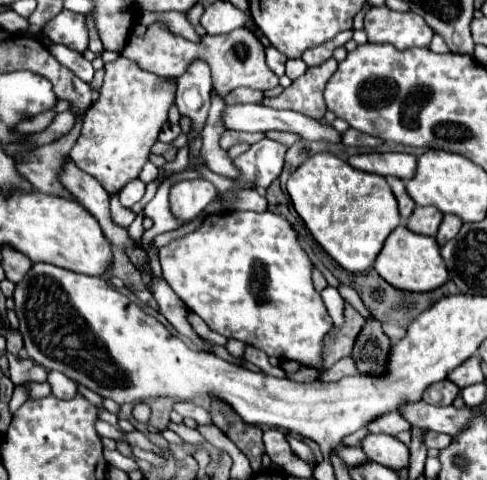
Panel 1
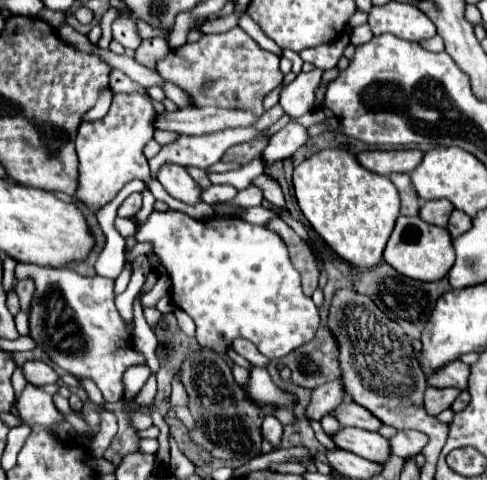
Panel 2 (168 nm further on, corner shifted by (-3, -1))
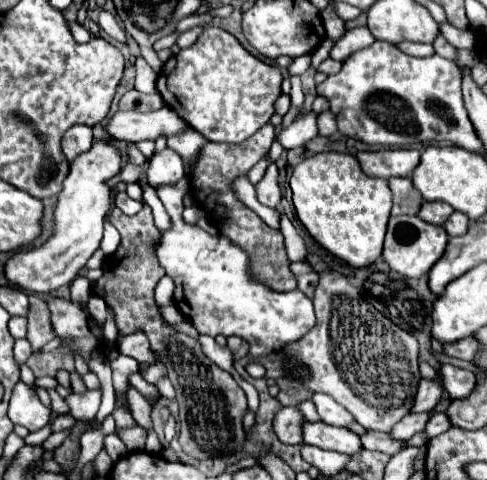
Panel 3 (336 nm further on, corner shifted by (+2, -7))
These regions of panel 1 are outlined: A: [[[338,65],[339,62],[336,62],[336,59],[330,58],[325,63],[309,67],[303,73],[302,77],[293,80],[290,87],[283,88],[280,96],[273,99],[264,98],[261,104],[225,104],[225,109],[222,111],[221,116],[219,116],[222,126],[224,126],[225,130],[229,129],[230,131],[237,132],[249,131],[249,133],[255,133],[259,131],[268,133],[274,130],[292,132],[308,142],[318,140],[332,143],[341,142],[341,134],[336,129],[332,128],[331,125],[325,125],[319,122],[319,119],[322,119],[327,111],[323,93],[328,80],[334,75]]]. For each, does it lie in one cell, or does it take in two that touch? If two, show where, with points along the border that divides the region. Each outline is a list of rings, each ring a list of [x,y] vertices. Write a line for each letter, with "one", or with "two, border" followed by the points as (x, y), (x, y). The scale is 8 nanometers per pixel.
A: two, border (262, 103), (278, 109), (296, 111), (318, 120)

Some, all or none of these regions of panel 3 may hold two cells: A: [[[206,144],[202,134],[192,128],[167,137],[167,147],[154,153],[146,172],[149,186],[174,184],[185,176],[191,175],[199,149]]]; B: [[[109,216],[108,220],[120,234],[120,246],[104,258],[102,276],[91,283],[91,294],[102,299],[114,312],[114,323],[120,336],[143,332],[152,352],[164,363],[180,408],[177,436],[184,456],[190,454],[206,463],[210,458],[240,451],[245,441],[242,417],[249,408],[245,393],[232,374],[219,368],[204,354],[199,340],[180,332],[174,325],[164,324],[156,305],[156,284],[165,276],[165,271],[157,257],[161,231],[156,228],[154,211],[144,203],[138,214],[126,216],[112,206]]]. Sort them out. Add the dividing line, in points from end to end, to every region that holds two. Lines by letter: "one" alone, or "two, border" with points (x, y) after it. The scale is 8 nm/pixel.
A: two, border (167, 147), (172, 148), (181, 158), (186, 175)
B: one

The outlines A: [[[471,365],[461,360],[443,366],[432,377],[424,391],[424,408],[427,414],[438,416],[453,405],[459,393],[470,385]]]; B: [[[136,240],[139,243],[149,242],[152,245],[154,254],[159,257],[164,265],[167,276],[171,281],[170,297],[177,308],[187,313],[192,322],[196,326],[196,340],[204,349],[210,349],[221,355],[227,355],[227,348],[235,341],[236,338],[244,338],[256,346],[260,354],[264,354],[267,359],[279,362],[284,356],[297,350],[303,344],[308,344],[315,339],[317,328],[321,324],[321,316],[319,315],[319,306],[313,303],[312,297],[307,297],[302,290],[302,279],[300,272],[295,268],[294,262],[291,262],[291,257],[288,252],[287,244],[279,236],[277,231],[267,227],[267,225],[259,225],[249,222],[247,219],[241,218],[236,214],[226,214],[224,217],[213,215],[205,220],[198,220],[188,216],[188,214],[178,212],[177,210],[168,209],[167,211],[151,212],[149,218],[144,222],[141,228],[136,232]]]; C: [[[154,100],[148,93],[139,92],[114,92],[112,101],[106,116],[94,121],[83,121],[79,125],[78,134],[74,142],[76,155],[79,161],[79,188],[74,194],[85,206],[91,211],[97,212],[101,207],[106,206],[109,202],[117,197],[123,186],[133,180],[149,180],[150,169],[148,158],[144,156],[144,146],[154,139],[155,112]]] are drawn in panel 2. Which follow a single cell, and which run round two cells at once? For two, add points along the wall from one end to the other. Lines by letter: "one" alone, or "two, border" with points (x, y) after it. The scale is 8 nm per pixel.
A: two, border (428, 385), (434, 387), (450, 386), (461, 390)
B: one
C: one

